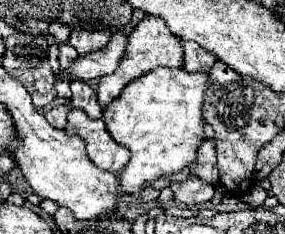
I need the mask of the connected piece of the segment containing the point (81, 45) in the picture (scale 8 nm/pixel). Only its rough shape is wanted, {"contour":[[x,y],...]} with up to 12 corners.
{"contour":[[73,30],[69,44],[79,56],[103,48],[109,32]]}

